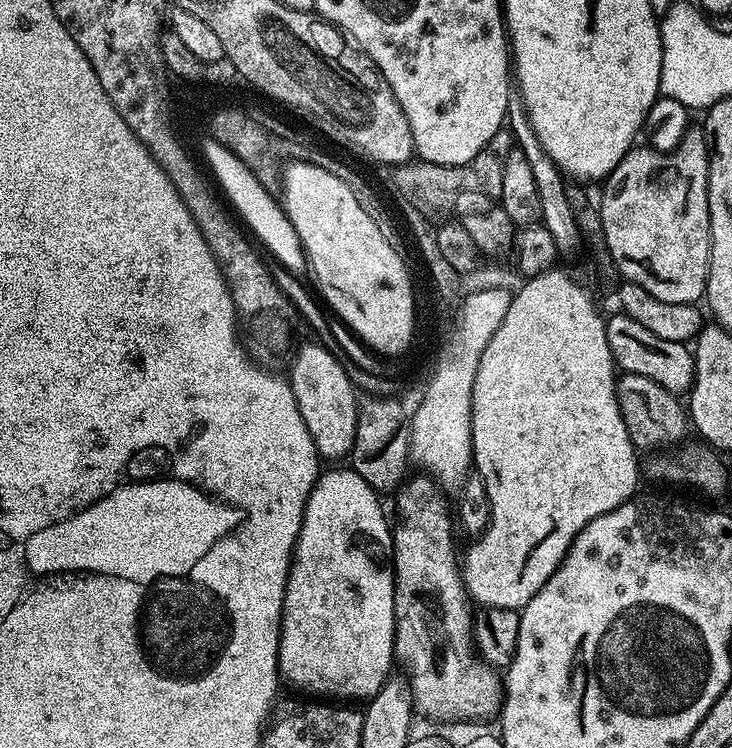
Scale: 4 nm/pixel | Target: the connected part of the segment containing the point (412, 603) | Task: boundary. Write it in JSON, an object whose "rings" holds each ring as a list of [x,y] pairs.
{"rings":[[[409,475],[394,492],[396,520],[394,516],[391,525],[396,578],[394,652],[408,667],[412,702],[419,715],[421,712],[424,716],[454,716],[458,720],[495,717],[504,703],[504,685],[501,673],[474,653],[471,639],[474,620],[468,617],[469,601],[456,544],[452,541],[454,512],[451,507],[448,509],[445,489],[432,476],[421,475]]]}

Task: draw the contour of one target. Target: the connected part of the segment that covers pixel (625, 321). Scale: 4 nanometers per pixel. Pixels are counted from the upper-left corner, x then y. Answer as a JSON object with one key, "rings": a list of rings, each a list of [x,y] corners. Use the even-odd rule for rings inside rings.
{"rings":[[[626,314],[607,317],[606,338],[610,342],[610,354],[616,359],[617,369],[621,373],[642,374],[642,378],[650,378],[650,382],[658,382],[658,386],[677,394],[687,393],[691,389],[696,373],[696,358],[688,344],[657,338],[651,330],[645,330]]]}

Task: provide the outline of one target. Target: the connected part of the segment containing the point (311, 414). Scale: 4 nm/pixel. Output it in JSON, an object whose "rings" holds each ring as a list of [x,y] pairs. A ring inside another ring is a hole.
{"rings":[[[313,342],[298,348],[292,360],[290,383],[298,402],[298,410],[302,414],[302,422],[306,422],[306,430],[310,430],[316,452],[325,461],[336,460],[339,456],[347,457],[354,446],[358,389],[352,384],[338,358],[321,343]]]}

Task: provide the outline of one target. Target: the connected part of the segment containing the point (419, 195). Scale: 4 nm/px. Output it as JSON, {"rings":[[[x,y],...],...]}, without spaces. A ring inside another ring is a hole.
{"rings":[[[500,128],[498,134],[490,140],[482,151],[475,155],[469,164],[434,164],[424,161],[399,165],[393,172],[394,184],[403,201],[413,202],[421,211],[432,214],[434,210],[452,210],[459,200],[466,206],[474,198],[482,202],[486,199],[497,201],[502,194],[502,172],[505,158],[515,147],[512,132],[507,128]]]}

